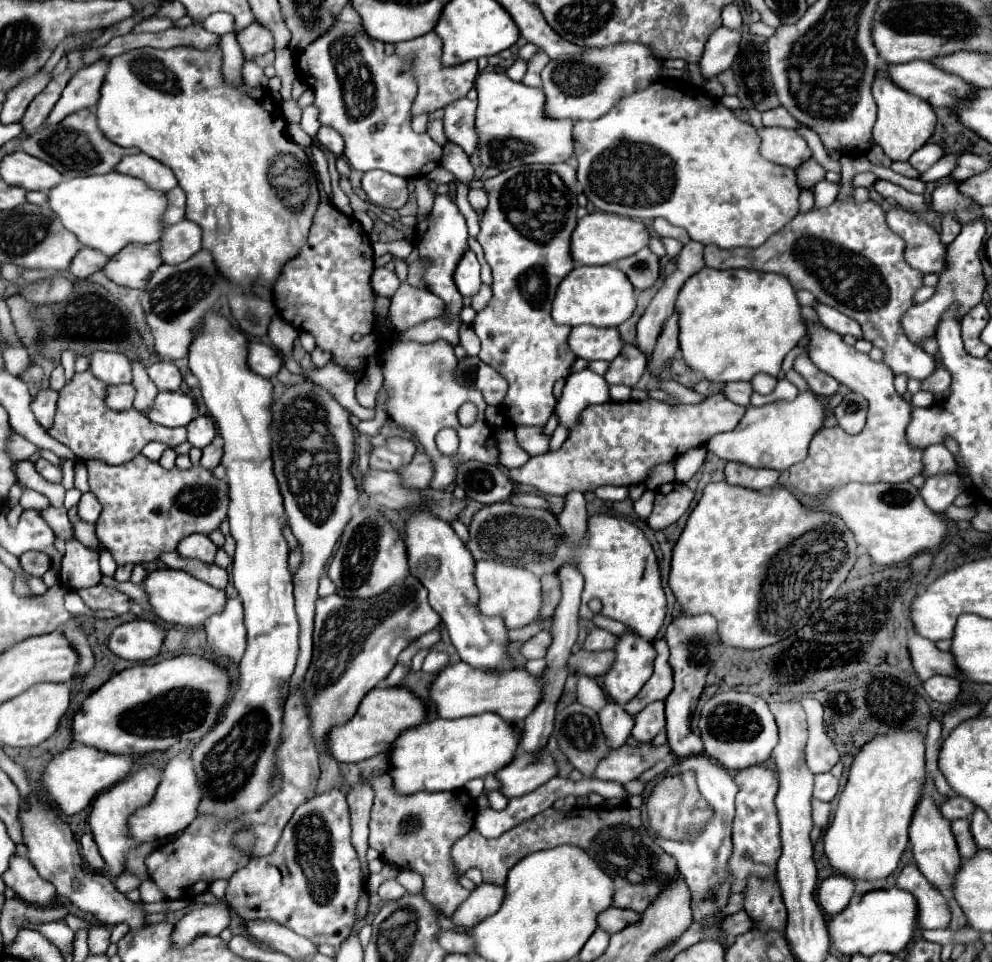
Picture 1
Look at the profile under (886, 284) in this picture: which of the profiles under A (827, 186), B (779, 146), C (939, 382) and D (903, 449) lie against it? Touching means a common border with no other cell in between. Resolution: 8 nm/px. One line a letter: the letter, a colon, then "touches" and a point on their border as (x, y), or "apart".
A: touches (825, 206)
B: apart
C: touches (932, 374)
D: touches (889, 367)

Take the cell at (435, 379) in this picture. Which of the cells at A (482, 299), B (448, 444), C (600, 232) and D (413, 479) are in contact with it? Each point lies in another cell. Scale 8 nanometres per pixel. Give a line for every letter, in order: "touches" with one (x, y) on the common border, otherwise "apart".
A: apart
B: touches (456, 437)
C: apart
D: touches (433, 464)

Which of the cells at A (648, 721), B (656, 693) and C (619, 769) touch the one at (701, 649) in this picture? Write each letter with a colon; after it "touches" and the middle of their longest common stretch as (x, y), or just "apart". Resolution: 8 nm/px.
A: touches (664, 715)
B: touches (669, 666)
C: touches (670, 749)

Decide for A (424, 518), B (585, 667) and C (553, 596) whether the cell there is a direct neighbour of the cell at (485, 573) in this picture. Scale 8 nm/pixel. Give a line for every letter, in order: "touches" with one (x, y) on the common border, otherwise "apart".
A: touches (479, 601)
B: apart
C: touches (543, 597)

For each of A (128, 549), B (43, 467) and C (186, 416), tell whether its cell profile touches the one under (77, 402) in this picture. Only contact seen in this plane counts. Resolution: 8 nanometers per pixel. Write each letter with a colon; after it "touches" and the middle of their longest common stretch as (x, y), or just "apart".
A: touches (112, 464)
B: apart
C: touches (160, 424)

